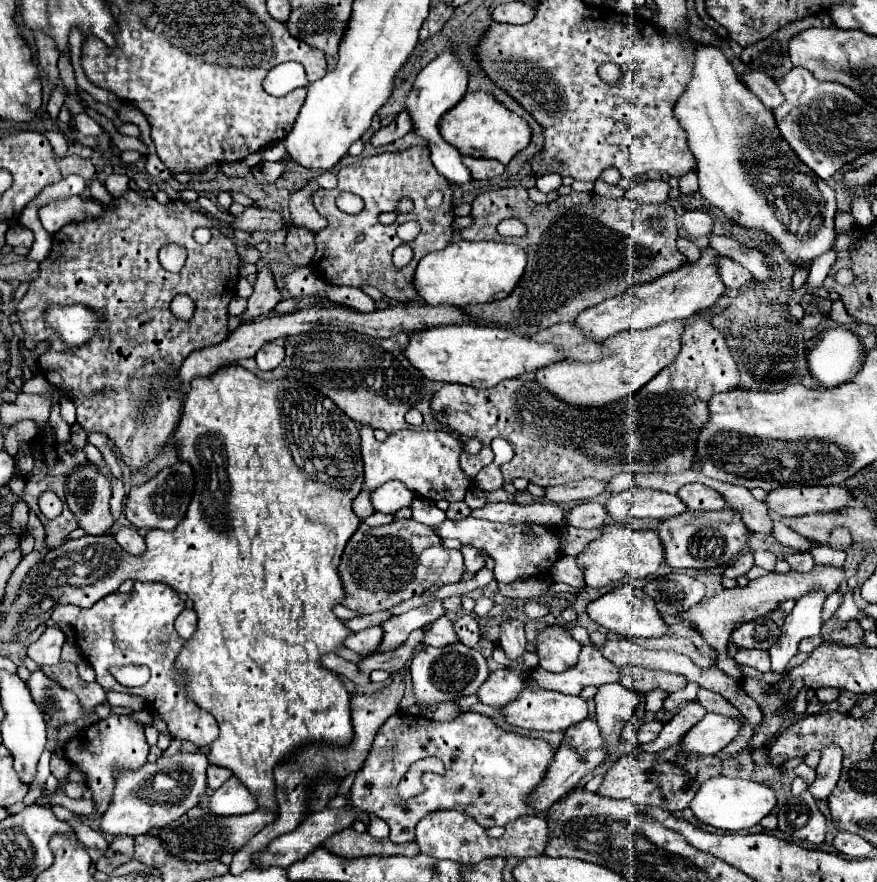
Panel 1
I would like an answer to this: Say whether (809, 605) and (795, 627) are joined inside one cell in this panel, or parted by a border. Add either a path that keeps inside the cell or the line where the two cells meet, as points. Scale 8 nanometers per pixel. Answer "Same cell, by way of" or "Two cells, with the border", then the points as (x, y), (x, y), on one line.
Same cell, by way of (803, 616)

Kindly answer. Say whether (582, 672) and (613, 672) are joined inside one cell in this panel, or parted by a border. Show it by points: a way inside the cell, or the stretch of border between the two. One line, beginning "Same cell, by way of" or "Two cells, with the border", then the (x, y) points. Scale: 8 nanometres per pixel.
Same cell, by way of (598, 673)

